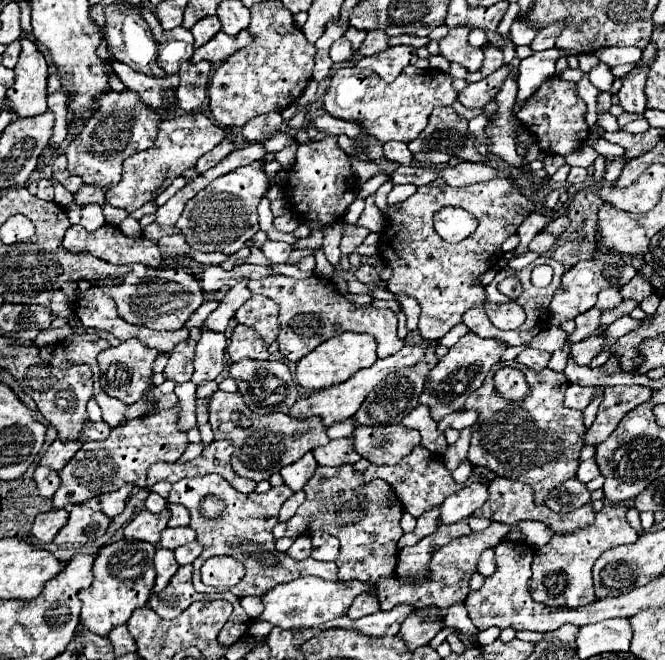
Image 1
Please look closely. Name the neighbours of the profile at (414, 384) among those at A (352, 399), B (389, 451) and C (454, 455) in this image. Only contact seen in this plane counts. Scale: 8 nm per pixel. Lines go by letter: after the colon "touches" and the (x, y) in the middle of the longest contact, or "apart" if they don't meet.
A: touches (369, 393)
B: touches (378, 425)
C: apart

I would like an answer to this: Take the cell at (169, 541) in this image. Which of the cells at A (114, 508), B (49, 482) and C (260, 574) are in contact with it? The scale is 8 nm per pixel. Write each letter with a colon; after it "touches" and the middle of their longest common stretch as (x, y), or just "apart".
A: apart
B: apart
C: touches (193, 530)

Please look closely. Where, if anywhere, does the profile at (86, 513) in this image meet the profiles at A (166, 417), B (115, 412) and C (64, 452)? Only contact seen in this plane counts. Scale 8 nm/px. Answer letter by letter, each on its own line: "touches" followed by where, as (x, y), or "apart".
A: touches (76, 504)
B: apart
C: apart

